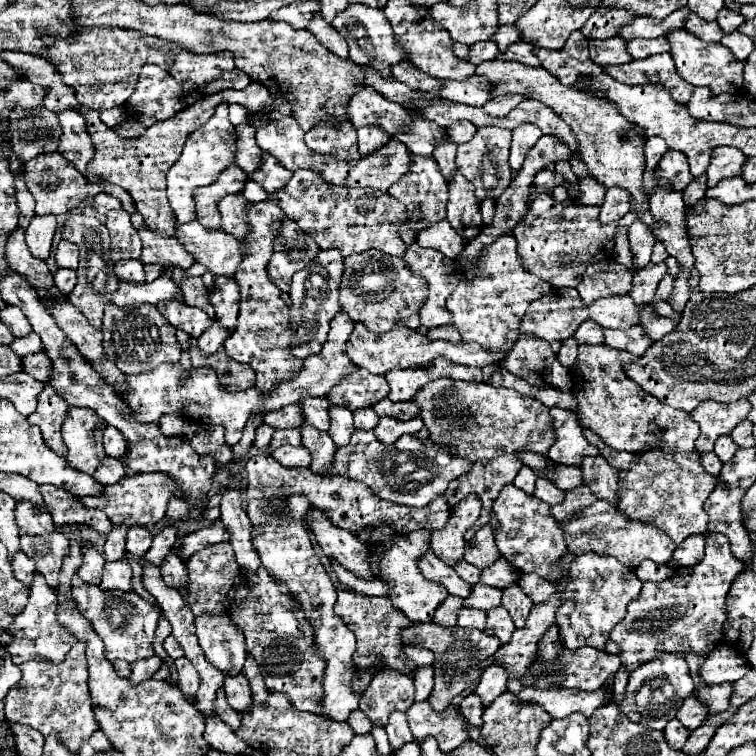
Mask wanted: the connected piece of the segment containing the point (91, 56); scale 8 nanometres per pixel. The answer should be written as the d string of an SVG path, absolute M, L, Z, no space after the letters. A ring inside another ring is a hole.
M82 27L82 35L74 35L74 39L46 39L46 43L50 43L50 47L46 47L46 61L54 65L60 79L76 91L78 103L98 113L126 103L144 63L156 63L168 69L174 53L182 49L176 43L122 27Z

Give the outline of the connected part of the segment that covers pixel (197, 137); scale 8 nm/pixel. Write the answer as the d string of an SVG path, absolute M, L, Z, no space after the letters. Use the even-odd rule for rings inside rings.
M220 103L214 109L214 115L200 129L188 135L188 141L184 145L180 159L168 171L168 201L178 223L190 223L196 219L194 191L202 185L214 183L218 175L230 163L234 163L234 153L236 153L236 131L228 119L228 105Z

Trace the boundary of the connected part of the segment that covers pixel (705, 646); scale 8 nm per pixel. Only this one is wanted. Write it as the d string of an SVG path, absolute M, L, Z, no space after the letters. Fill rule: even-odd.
M712 533L710 539L706 539L706 555L700 563L690 565L690 567L678 567L676 573L664 581L644 583L642 595L630 601L626 617L610 633L610 639L616 641L622 651L620 659L628 667L628 671L636 669L638 665L654 659L658 653L664 653L664 651L710 653L722 641L722 625L726 621L726 595L730 591L732 581L742 571L744 571L744 563L732 555L728 539L720 533Z

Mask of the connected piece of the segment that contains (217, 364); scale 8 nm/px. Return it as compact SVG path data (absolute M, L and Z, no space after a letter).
M190 339L188 343L188 355L192 359L192 365L212 367L218 373L220 383L228 391L246 391L254 387L254 369L250 369L250 365L230 359L224 349L218 349L214 355L202 355L202 351L198 351L198 339Z

